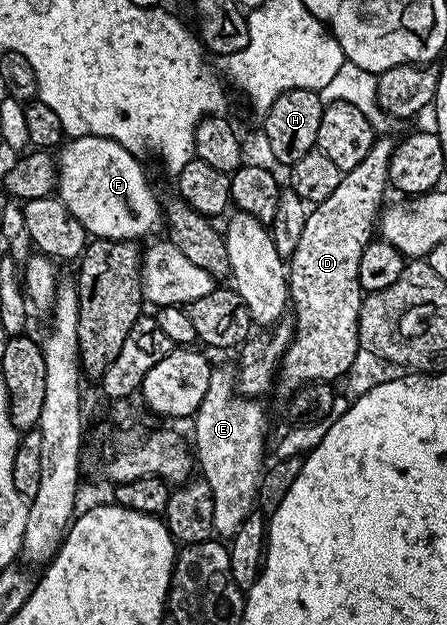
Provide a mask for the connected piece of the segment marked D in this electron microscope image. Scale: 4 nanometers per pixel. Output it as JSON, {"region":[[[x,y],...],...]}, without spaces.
{"region":[[[384,134],[377,138],[366,153],[366,158],[354,166],[354,170],[343,173],[338,182],[338,190],[330,194],[320,204],[309,211],[306,226],[302,226],[302,235],[298,237],[298,247],[287,261],[288,299],[291,315],[296,315],[296,324],[292,328],[292,341],[284,351],[278,371],[274,377],[275,391],[280,391],[287,398],[304,387],[305,384],[317,382],[336,382],[343,372],[352,368],[356,355],[361,355],[358,338],[358,318],[362,303],[362,289],[358,282],[358,262],[362,259],[362,250],[374,238],[374,229],[378,224],[378,213],[381,211],[380,199],[384,191],[389,191],[388,171],[394,140],[391,135]]]}

